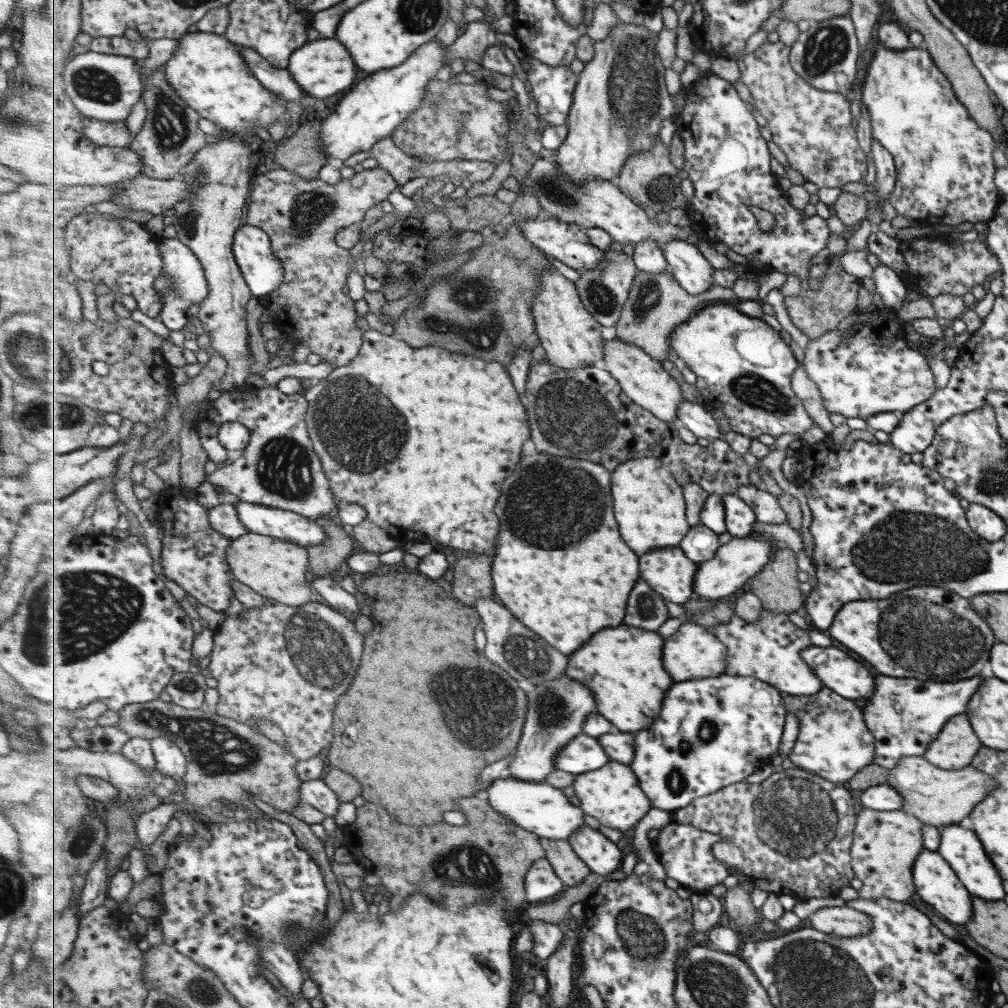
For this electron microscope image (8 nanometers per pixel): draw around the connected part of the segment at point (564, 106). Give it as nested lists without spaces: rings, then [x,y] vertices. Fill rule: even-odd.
[[[533,55],[526,58],[530,63],[528,90],[533,94],[541,119],[547,120],[549,128],[565,125],[573,107],[577,74],[566,66],[545,64]]]

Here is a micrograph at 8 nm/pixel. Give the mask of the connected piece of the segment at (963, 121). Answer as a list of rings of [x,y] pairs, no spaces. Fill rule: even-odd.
[[[873,40],[870,47],[874,48],[871,60],[867,66],[865,79],[860,87],[861,101],[867,109],[867,115],[869,115],[870,123],[870,136],[873,141],[881,145],[883,149],[892,156],[892,162],[895,170],[895,185],[891,194],[888,196],[887,201],[895,209],[895,212],[899,216],[907,216],[914,221],[920,222],[924,225],[943,224],[955,226],[961,224],[961,222],[986,222],[991,218],[991,215],[997,210],[997,204],[1001,193],[997,190],[995,184],[993,184],[993,160],[991,152],[996,144],[995,138],[989,135],[989,133],[982,131],[977,127],[975,120],[969,117],[967,110],[963,105],[957,101],[954,92],[952,91],[949,81],[945,78],[945,75],[933,64],[930,54],[925,49],[903,49],[903,50],[891,50],[881,43],[877,43]]]

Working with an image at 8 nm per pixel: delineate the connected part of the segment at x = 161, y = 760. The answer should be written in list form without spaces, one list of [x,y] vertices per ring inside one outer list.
[[[165,736],[153,738],[151,742],[158,770],[174,778],[184,778],[188,773],[188,758],[183,749]]]

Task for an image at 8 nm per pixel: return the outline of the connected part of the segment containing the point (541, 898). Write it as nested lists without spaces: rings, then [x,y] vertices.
[[[547,858],[537,860],[527,873],[527,898],[529,903],[547,902],[565,893],[567,886],[554,871]]]

